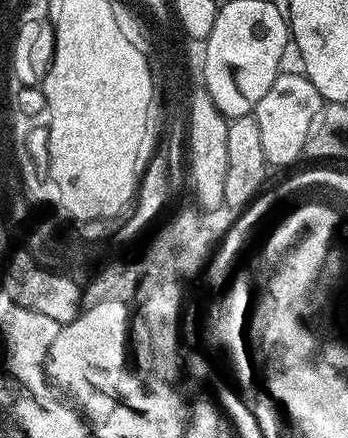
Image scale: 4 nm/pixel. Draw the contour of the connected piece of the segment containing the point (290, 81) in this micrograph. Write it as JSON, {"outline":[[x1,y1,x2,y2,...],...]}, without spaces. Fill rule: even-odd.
{"outline":[[278,73,277,79,267,88,263,100,255,109,257,127,259,128,259,144,263,148,263,156,270,167,289,166,293,161,300,159,303,154,304,141,310,129,311,120,315,112,322,106,321,93,315,84,304,73]]}

